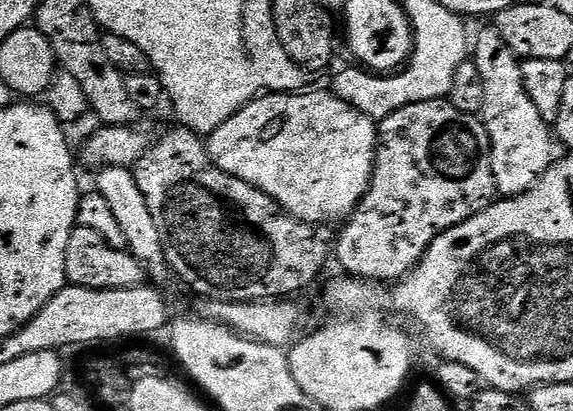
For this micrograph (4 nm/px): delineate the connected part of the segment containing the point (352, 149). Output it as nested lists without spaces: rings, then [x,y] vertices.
[[[310,90],[259,95],[208,136],[208,150],[212,161],[224,173],[240,177],[240,181],[248,181],[248,185],[268,193],[292,217],[305,223],[334,225],[337,219],[345,221],[353,215],[370,188],[378,156],[378,123],[345,103],[333,90]]]

